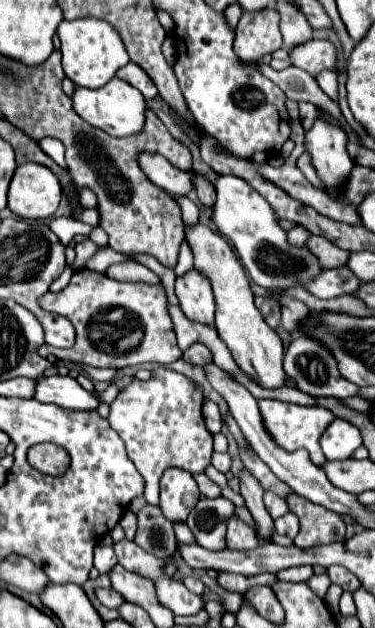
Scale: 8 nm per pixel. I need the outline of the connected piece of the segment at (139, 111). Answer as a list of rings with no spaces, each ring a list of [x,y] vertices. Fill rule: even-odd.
[[[117,77],[111,79],[111,83],[107,83],[107,87],[101,87],[95,91],[79,87],[73,95],[73,107],[89,125],[103,129],[111,137],[135,135],[145,125],[147,107],[145,107],[143,95],[139,95],[139,91],[135,87],[131,87],[129,83],[123,83],[123,79],[117,79]]]

